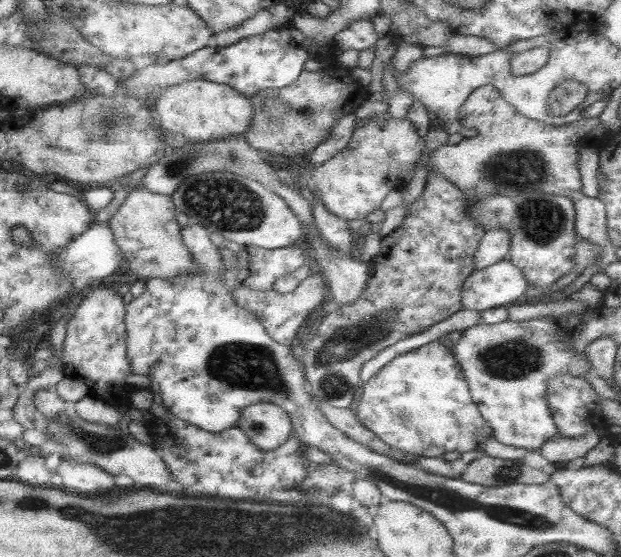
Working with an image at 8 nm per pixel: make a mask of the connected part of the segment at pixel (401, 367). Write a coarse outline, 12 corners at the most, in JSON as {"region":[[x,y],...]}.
{"region":[[449,345],[360,383],[362,427],[404,454],[480,449],[490,428]]}

